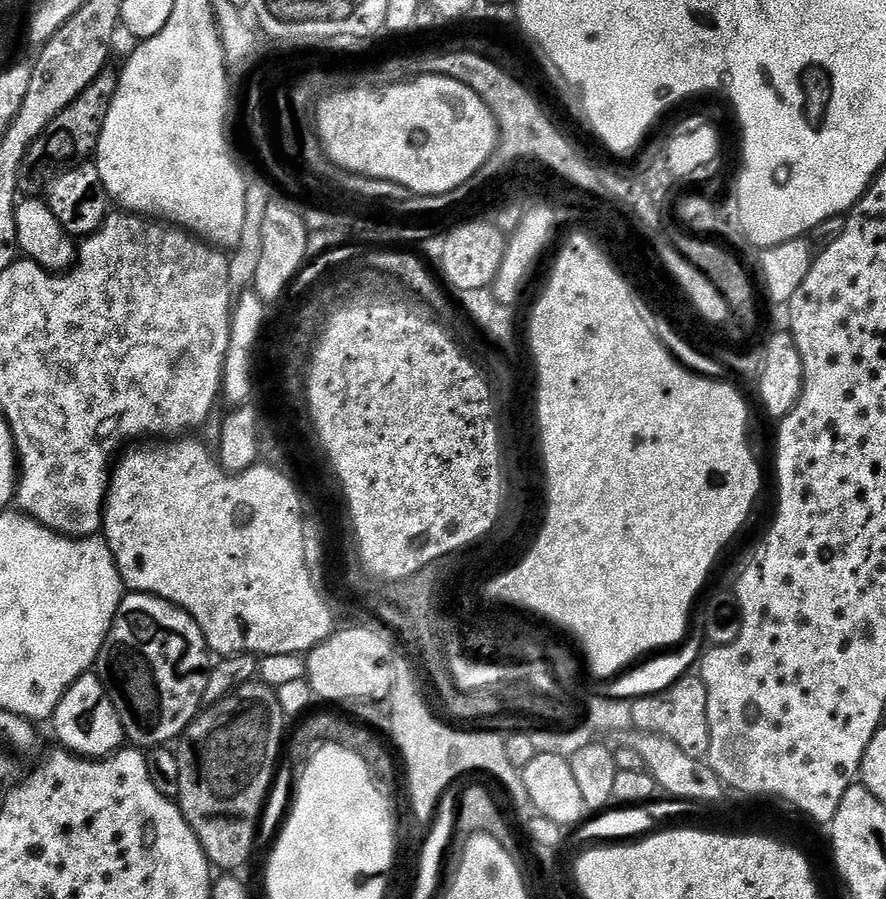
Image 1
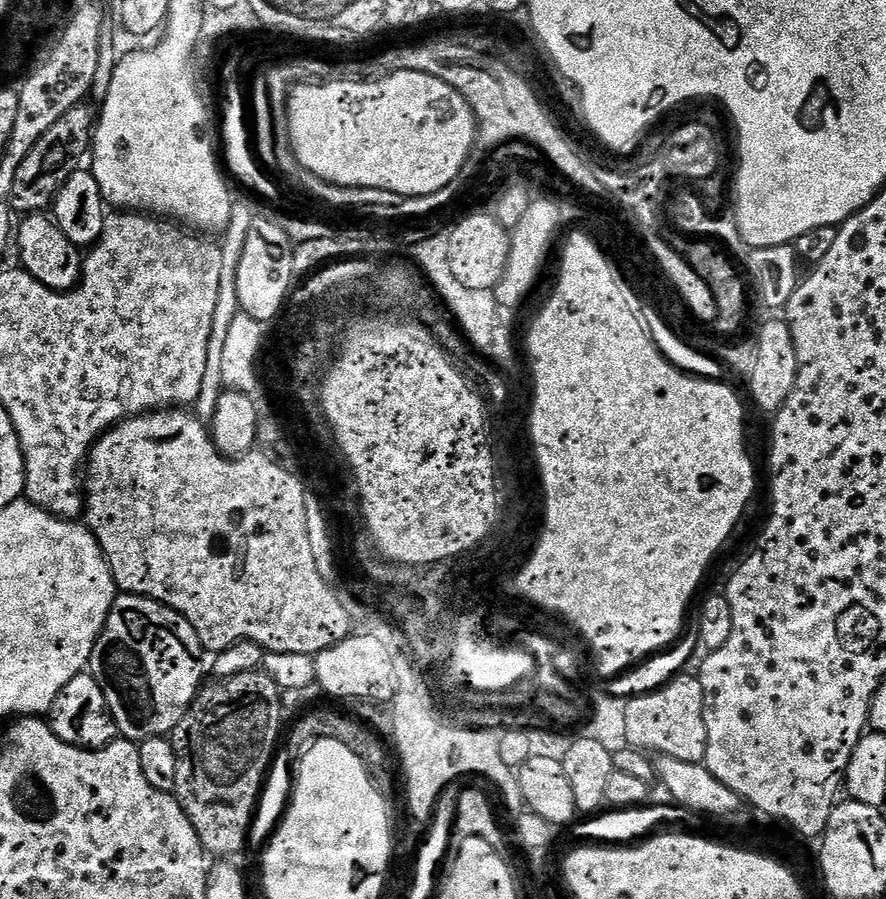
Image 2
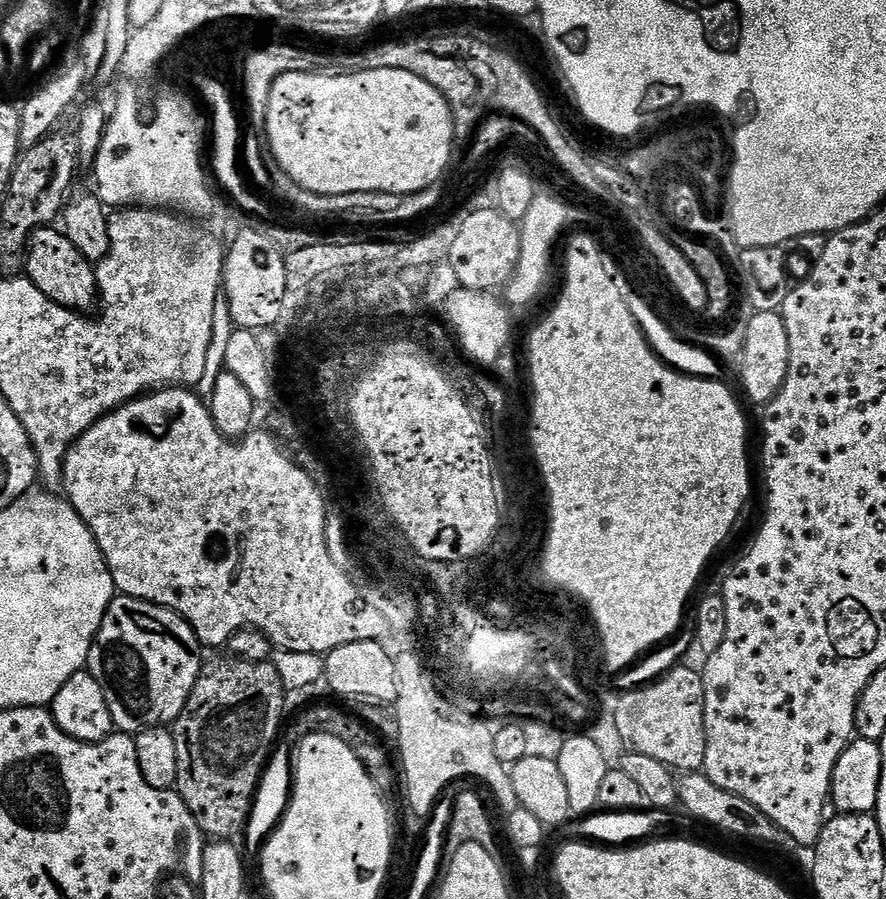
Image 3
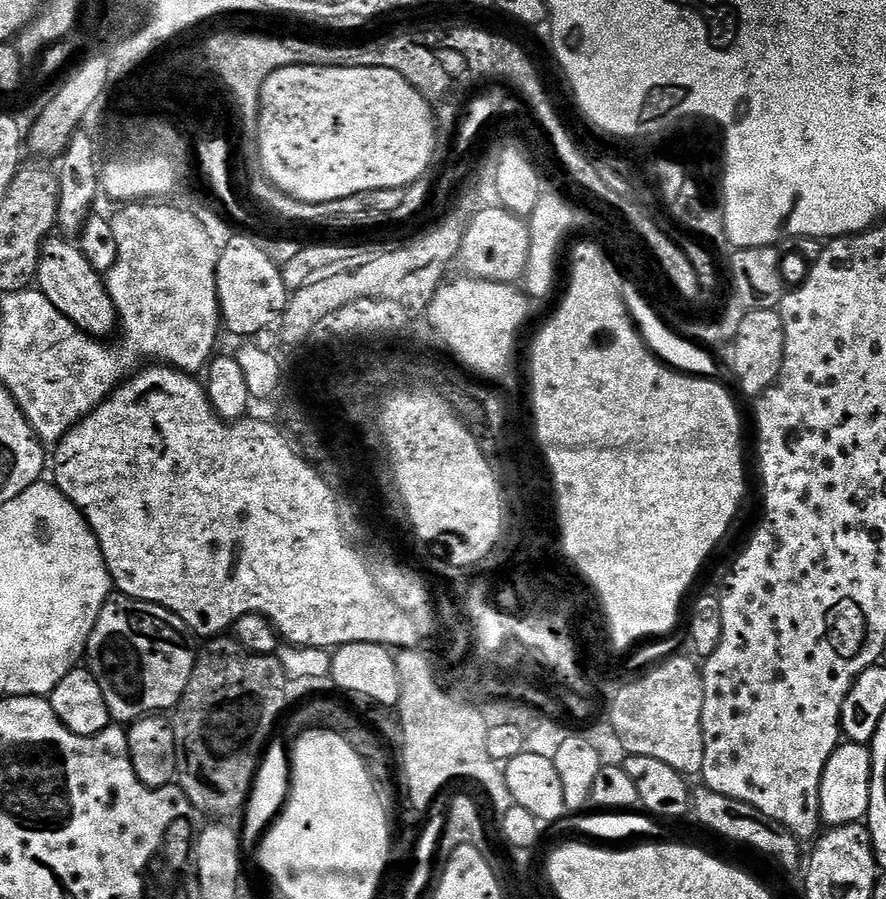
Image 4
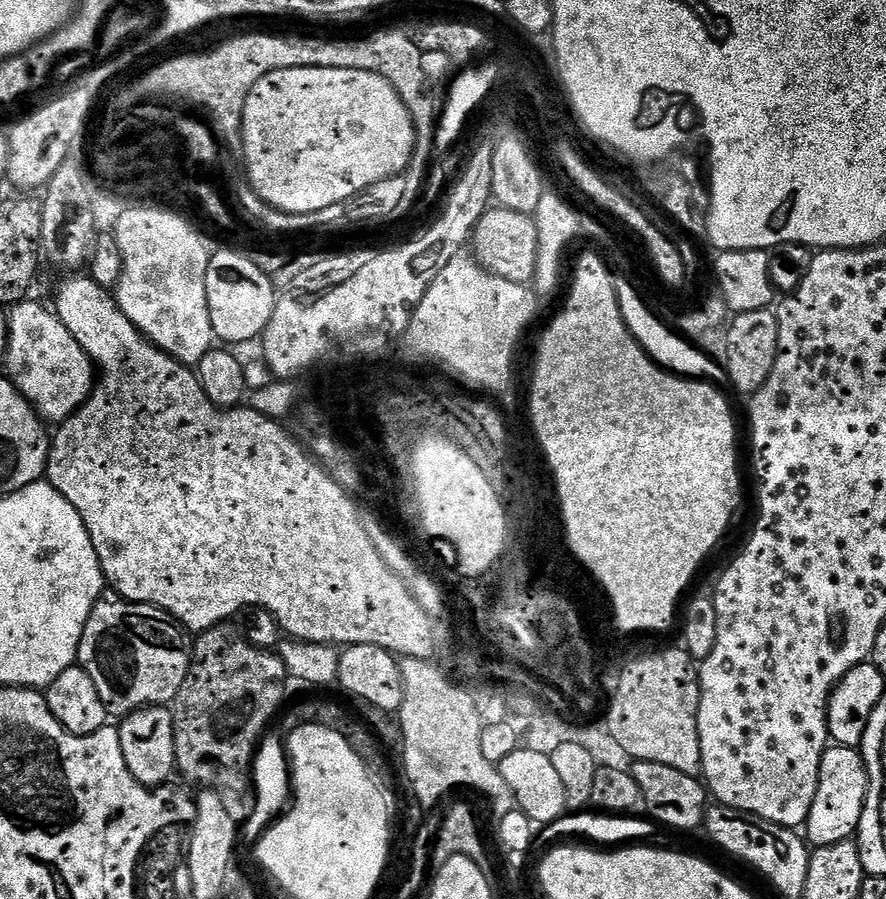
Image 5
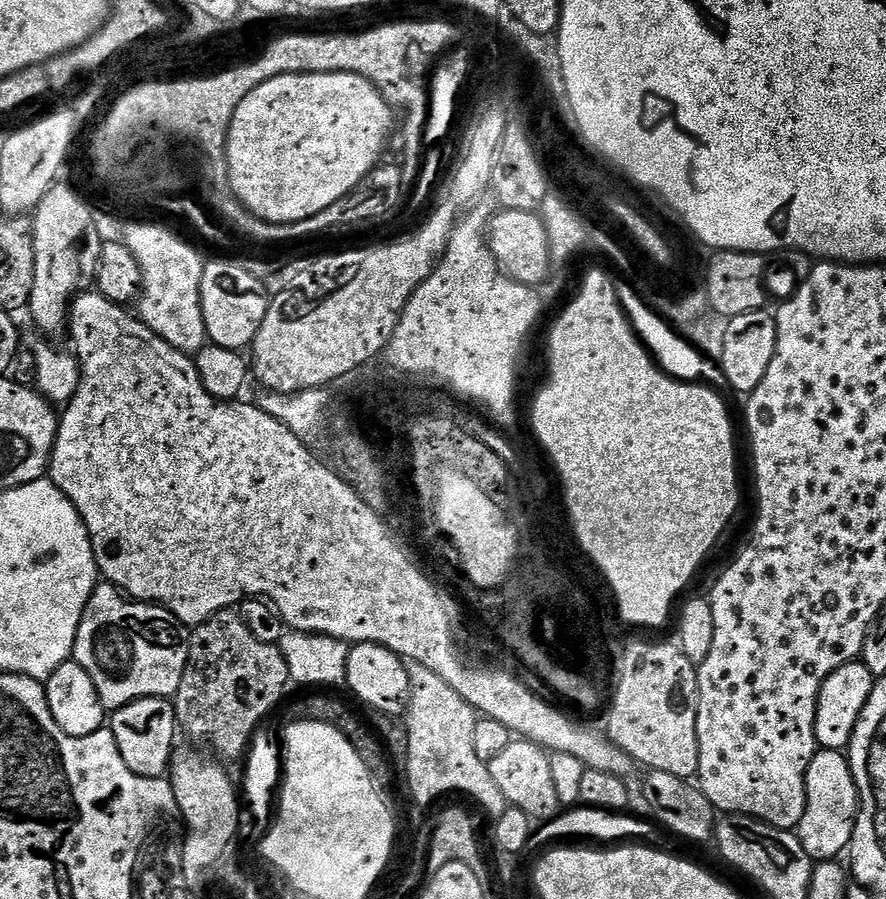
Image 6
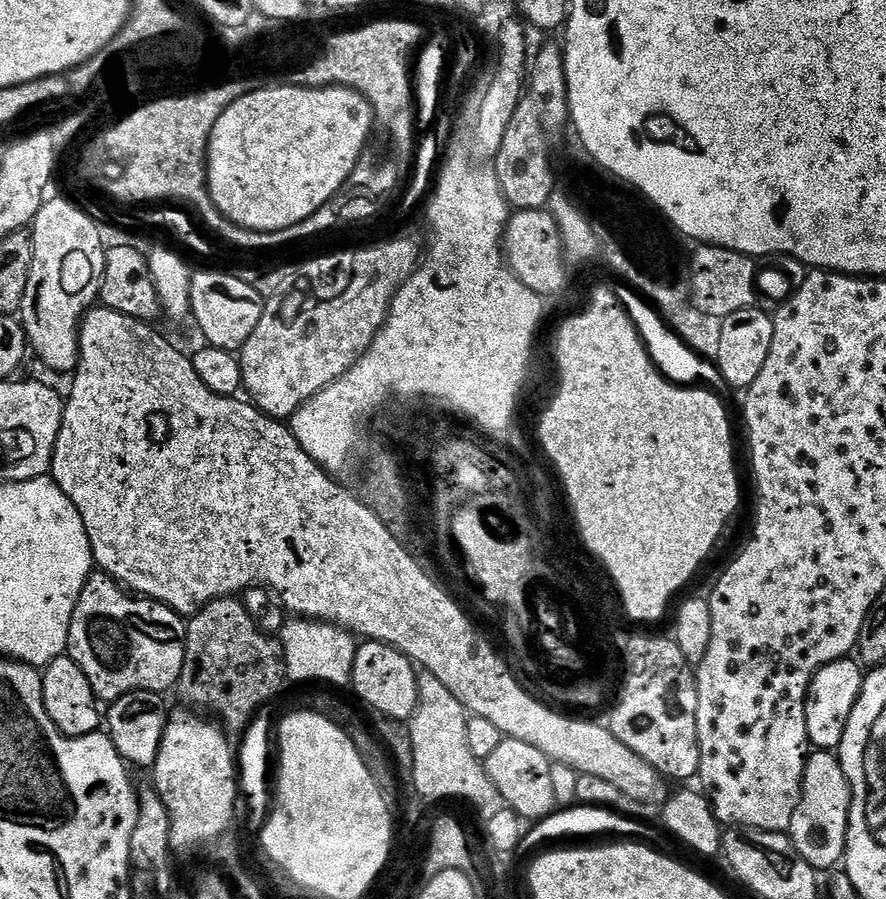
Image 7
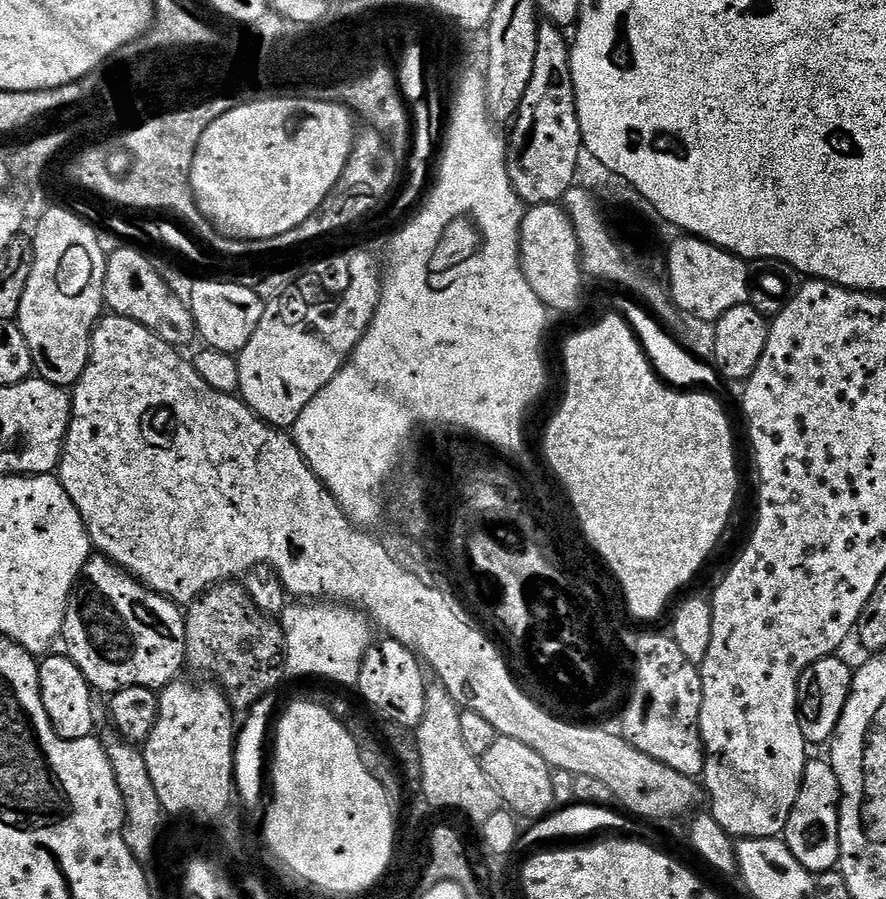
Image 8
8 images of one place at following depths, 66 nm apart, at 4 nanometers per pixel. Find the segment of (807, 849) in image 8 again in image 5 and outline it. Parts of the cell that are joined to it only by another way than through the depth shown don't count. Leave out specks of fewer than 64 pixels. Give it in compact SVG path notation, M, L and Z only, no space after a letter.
M830 746L825 750L820 763L814 806L810 806L806 825L806 840L813 849L834 846L857 835L860 819L865 812L864 803L870 795L869 771L869 765L857 749Z

